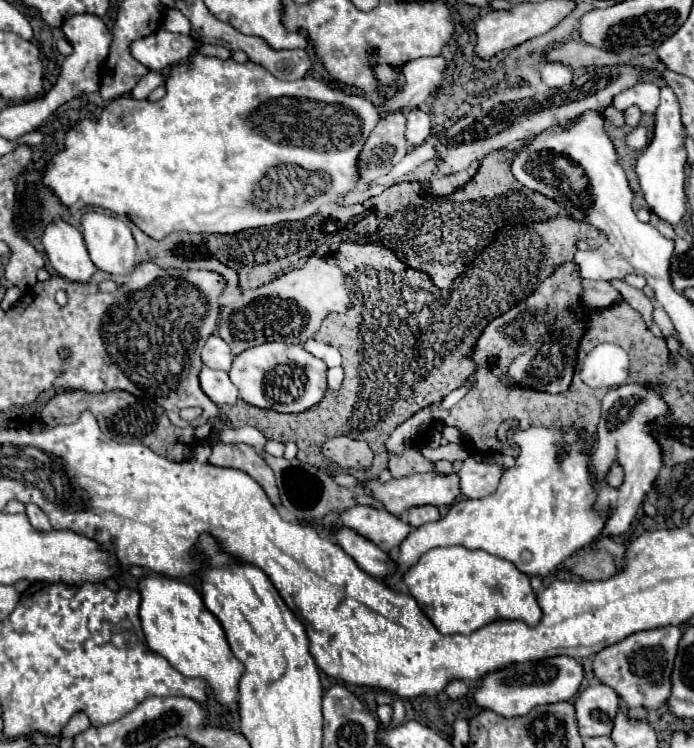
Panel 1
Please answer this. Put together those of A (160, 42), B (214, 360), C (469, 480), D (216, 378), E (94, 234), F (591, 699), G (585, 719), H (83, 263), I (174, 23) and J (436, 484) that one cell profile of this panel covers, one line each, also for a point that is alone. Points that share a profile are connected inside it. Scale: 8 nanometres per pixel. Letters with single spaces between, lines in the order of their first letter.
A
B
C
D
E
F G
H
I
J

